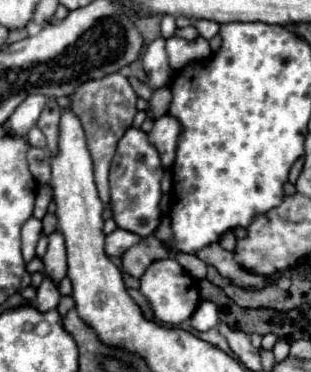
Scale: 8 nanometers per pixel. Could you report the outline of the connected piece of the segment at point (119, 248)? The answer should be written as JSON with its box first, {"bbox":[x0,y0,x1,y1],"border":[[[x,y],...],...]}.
{"bbox":[105,227,141,255],"border":[[[117,227],[111,235],[107,235],[105,251],[107,255],[123,255],[127,249],[131,249],[139,241],[141,241],[141,235],[135,235],[131,231],[123,231]]]}

